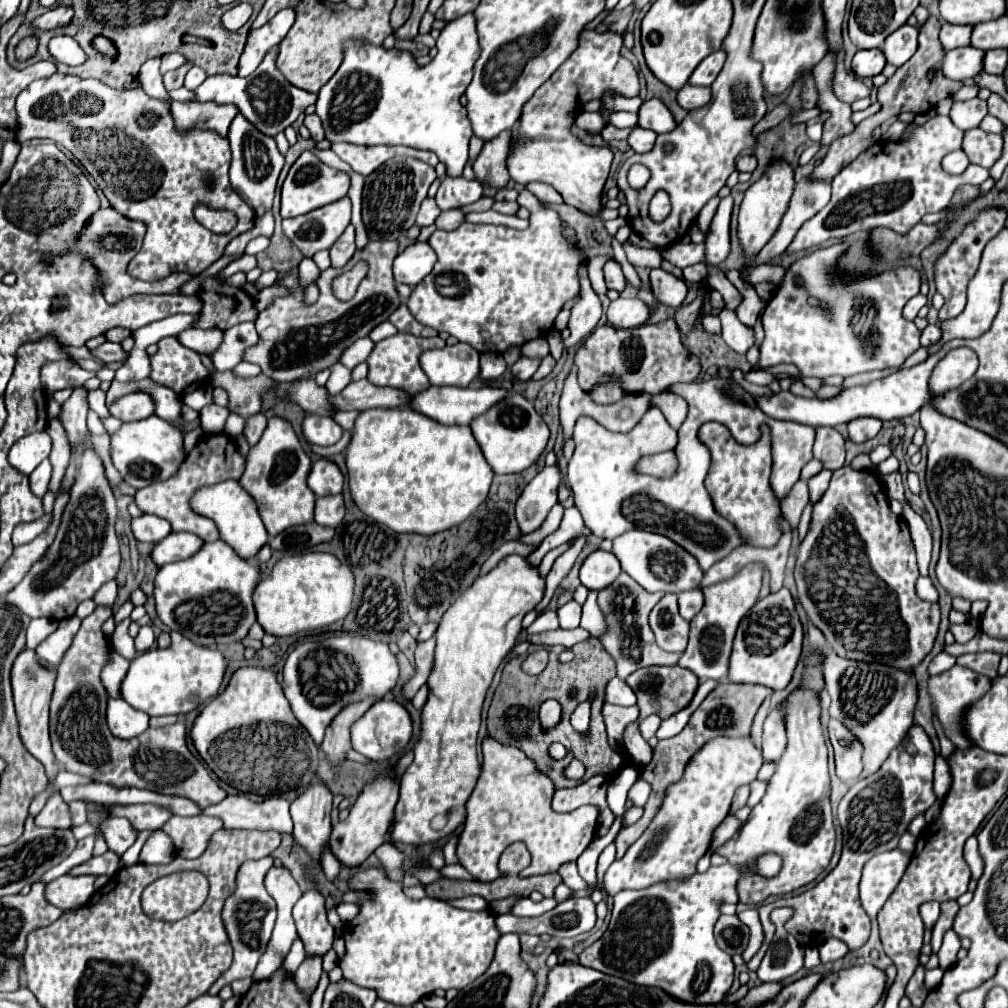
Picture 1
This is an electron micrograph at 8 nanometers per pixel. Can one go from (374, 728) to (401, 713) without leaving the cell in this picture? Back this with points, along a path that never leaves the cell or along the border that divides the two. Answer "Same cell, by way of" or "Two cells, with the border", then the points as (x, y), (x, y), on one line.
Same cell, by way of (388, 723)

